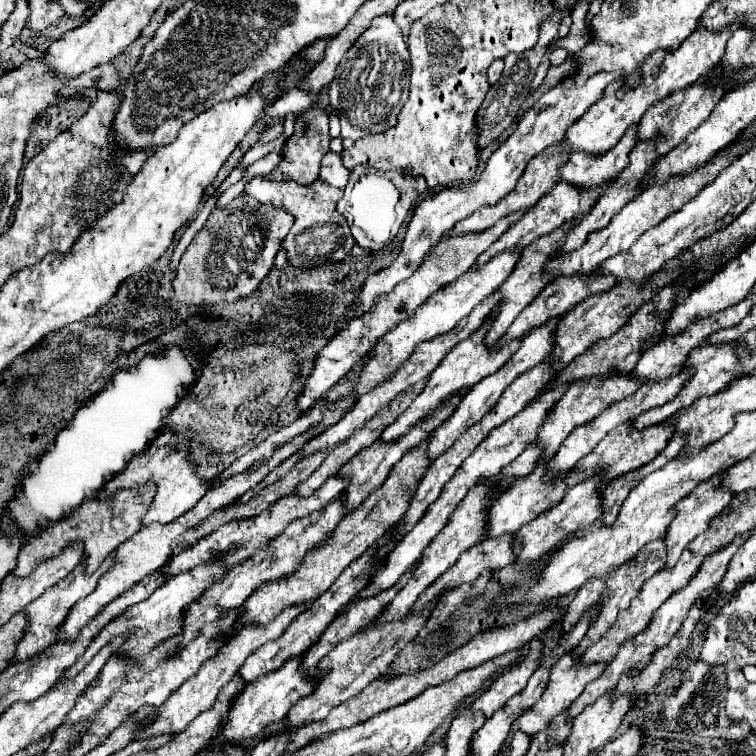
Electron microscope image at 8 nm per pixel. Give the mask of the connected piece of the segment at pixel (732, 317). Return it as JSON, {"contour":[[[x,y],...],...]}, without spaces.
{"contour":[[[738,303],[738,305],[734,305],[734,307],[728,307],[726,311],[720,311],[720,313],[710,315],[710,317],[706,317],[706,319],[698,319],[698,321],[696,321],[694,325],[690,325],[686,331],[682,331],[682,333],[678,333],[678,335],[674,335],[674,337],[666,337],[666,339],[662,339],[662,343],[656,343],[650,351],[646,351],[646,353],[640,357],[640,361],[638,361],[636,369],[632,371],[632,375],[634,375],[636,379],[642,379],[642,381],[658,381],[658,379],[668,379],[668,375],[678,375],[678,371],[682,369],[682,365],[684,365],[688,353],[690,353],[694,347],[698,347],[710,333],[714,333],[714,331],[718,331],[718,329],[724,329],[724,327],[734,327],[736,323],[740,323],[740,321],[748,315],[748,311],[750,311],[750,303]]]}

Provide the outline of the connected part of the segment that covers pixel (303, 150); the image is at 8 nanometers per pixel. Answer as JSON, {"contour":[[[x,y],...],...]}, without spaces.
{"contour":[[[308,109],[306,113],[296,117],[294,123],[294,133],[290,139],[286,139],[284,147],[282,147],[282,161],[278,163],[278,171],[288,175],[290,179],[294,179],[296,183],[302,185],[310,185],[318,179],[320,173],[320,161],[322,157],[328,153],[328,143],[330,143],[330,135],[328,135],[328,113],[324,109]]]}

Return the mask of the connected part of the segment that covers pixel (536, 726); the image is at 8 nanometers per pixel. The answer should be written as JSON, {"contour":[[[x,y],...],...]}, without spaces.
{"contour":[[[572,653],[560,657],[560,661],[558,661],[558,663],[554,665],[554,669],[550,671],[550,681],[548,681],[546,691],[542,693],[542,697],[536,701],[534,707],[530,707],[522,717],[518,717],[518,719],[514,721],[512,733],[514,733],[514,731],[522,731],[522,733],[526,733],[530,739],[534,739],[534,735],[540,733],[540,731],[544,731],[544,729],[550,725],[550,721],[552,721],[558,713],[562,713],[564,709],[568,709],[570,703],[574,703],[574,699],[578,699],[578,695],[584,691],[584,687],[586,687],[590,681],[594,681],[598,675],[602,675],[602,671],[604,671],[602,665],[592,665],[592,667],[580,665],[578,659],[572,659]]]}

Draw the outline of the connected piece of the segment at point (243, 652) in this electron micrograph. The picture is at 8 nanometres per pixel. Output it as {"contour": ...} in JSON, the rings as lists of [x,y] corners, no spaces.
{"contour":[[[308,605],[304,607],[288,607],[288,611],[282,611],[282,615],[278,615],[274,621],[270,621],[266,627],[256,627],[256,625],[246,625],[242,627],[242,631],[238,635],[234,635],[232,639],[228,639],[222,649],[218,649],[218,653],[214,655],[214,659],[208,659],[196,675],[192,675],[186,683],[182,683],[182,687],[178,687],[178,691],[172,691],[172,695],[166,699],[166,703],[162,707],[146,707],[146,711],[136,711],[134,715],[130,715],[130,719],[124,719],[124,725],[134,727],[134,741],[142,741],[142,739],[150,739],[150,737],[160,737],[160,735],[174,735],[180,733],[198,713],[206,711],[212,707],[218,691],[238,673],[238,669],[242,667],[242,663],[258,649],[262,647],[262,643],[274,641],[278,639],[286,627],[290,625],[290,621],[294,619],[294,615],[302,613]]]}

